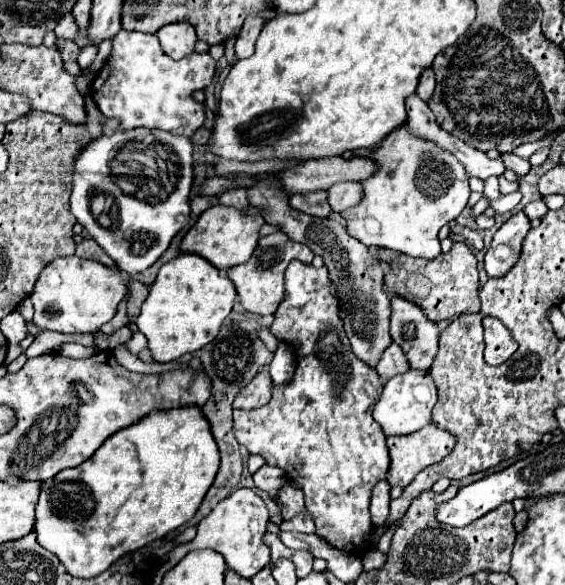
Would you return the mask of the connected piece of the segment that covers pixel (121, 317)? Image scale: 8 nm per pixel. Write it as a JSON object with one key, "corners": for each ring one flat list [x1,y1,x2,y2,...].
{"corners":[[128,297,120,303,120,307,118,307,118,313,112,317,112,321,108,321,108,325,104,327,104,329,100,329,102,333,106,333,106,335,112,335,116,329,120,329,120,327,124,327,124,325,128,325,128,317,126,317,126,301,128,301]]}

